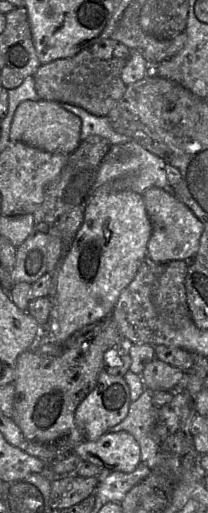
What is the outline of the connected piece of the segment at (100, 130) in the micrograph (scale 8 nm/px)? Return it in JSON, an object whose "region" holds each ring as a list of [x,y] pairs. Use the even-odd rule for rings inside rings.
{"region":[[[60,104],[67,111],[78,116],[82,121],[81,139],[84,140],[90,135],[98,135],[107,139],[111,145],[122,145],[133,141],[132,138],[116,132],[107,116],[96,116],[83,108],[71,104]]]}

